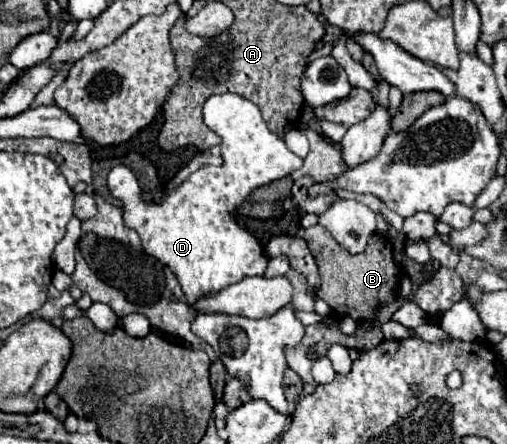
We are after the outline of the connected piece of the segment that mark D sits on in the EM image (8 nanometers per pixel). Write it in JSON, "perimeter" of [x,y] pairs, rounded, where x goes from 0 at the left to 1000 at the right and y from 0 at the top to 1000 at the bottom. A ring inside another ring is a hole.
{"perimeter":[[[422,212],[406,225],[402,279],[438,306],[438,374],[398,374],[351,423],[320,428],[312,450],[284,450],[272,401],[252,374],[225,374],[213,392],[213,423],[241,455],[249,509],[272,523],[288,572],[308,577],[351,626],[359,658],[379,685],[406,662],[442,653],[454,640],[525,613],[529,577],[513,545],[481,518],[465,491],[465,468],[517,414],[552,405],[596,374],[556,311],[533,297],[505,234],[469,212]]]}

